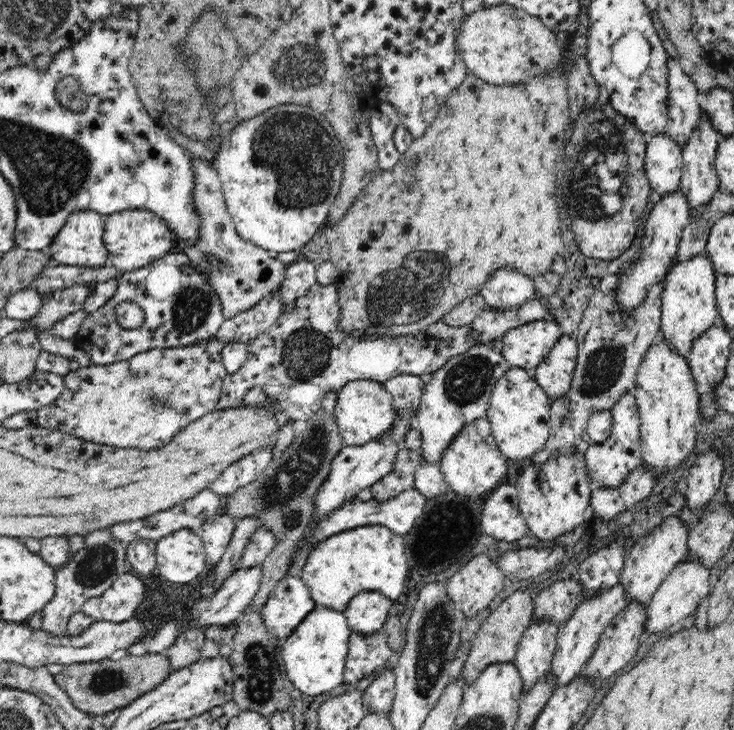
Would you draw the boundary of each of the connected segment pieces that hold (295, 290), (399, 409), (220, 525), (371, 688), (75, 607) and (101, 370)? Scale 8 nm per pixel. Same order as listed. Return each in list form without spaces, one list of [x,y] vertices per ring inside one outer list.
[[[303,259],[289,263],[280,288],[281,302],[288,303],[289,300],[304,296],[308,292],[308,288],[317,283],[316,270],[313,262]]]
[[[394,376],[384,382],[385,390],[392,395],[393,409],[396,416],[408,421],[414,427],[414,418],[419,411],[420,400],[425,384],[418,376]]]
[[[216,515],[208,519],[196,531],[205,546],[208,566],[214,566],[221,558],[235,532],[235,520],[230,515]]]
[[[387,669],[362,692],[364,706],[370,713],[388,714],[395,697],[395,678],[393,671]]]
[[[106,529],[87,534],[85,548],[74,553],[67,565],[56,569],[54,596],[42,610],[41,628],[56,636],[66,635],[70,617],[81,610],[84,602],[92,596],[100,596],[118,575],[128,571],[126,544],[118,543]]]
[[[207,339],[201,346],[150,349],[140,352],[128,360],[108,365],[89,365],[76,371],[68,371],[63,377],[65,388],[60,396],[49,405],[37,410],[40,427],[60,429],[76,438],[116,448],[140,448],[152,450],[168,444],[196,418],[217,409],[223,392],[223,381],[228,373],[222,363],[222,348],[226,343]]]

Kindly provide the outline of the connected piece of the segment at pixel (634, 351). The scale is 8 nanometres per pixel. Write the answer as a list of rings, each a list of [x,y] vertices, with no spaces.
[[[660,282],[652,287],[647,294],[648,300],[628,316],[621,312],[612,292],[608,296],[600,296],[600,292],[592,296],[576,332],[579,351],[572,388],[562,398],[551,401],[549,439],[542,451],[531,456],[530,463],[545,463],[558,453],[571,455],[576,451],[584,455],[590,444],[586,433],[589,416],[600,410],[611,410],[621,396],[634,391],[644,355],[659,340],[660,296],[664,284]]]

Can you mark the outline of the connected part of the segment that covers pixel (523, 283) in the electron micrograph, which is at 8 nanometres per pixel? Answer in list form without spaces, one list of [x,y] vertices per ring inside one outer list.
[[[514,270],[494,272],[480,292],[488,309],[497,312],[520,310],[524,304],[534,300],[534,294],[536,289],[533,280]]]

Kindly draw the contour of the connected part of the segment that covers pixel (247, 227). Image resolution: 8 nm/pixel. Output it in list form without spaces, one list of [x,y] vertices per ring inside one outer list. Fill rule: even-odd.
[[[278,105],[265,110],[263,113],[260,113],[258,116],[252,117],[251,119],[238,121],[238,124],[231,131],[228,139],[222,141],[213,167],[218,171],[226,208],[231,214],[233,223],[235,224],[240,237],[248,243],[268,251],[270,254],[301,250],[312,240],[312,238],[314,238],[316,232],[323,230],[323,225],[327,222],[331,204],[334,202],[334,199],[340,190],[343,179],[343,156],[344,149],[342,143],[334,132],[332,126],[328,124],[326,117],[319,112],[316,112],[316,110],[308,108],[306,105]]]

